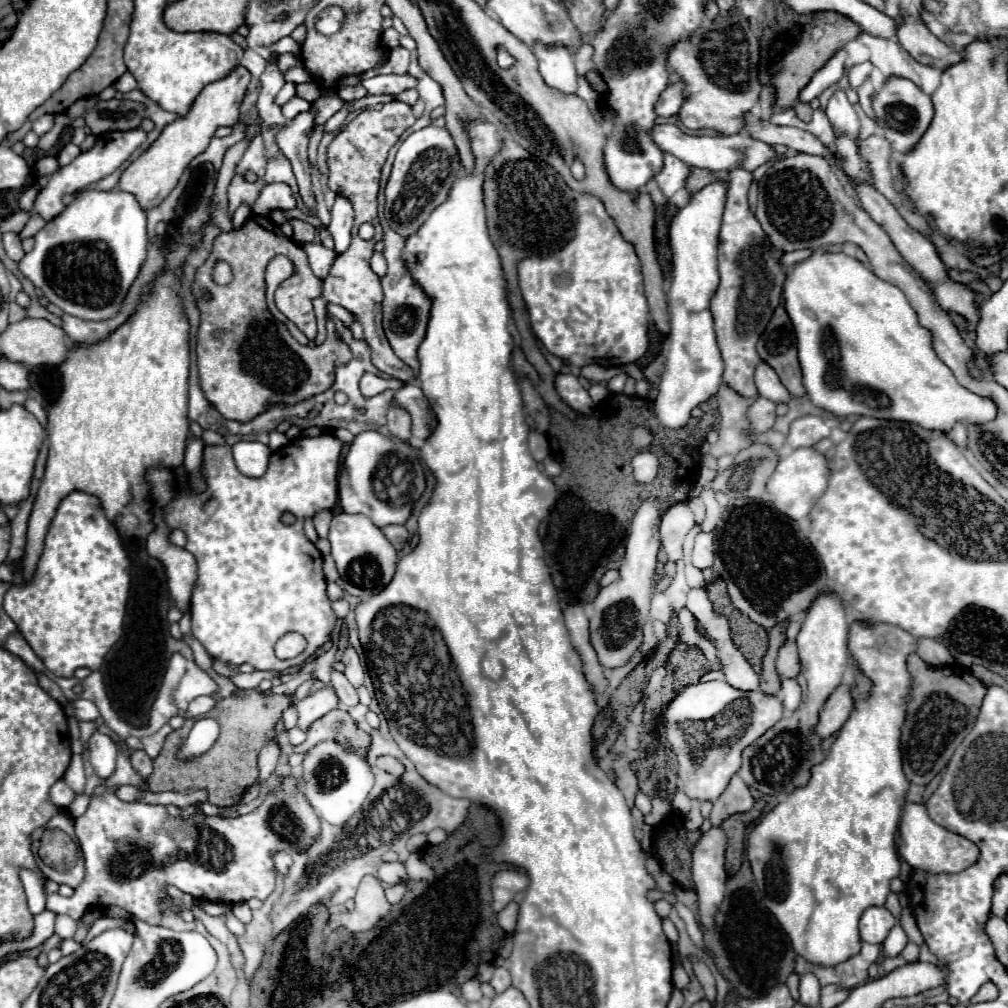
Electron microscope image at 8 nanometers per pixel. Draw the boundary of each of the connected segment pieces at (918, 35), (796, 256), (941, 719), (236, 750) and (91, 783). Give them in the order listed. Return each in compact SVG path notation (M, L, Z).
M902 14L900 20L902 28L898 28L896 38L916 62L946 68L962 60L962 54L950 50L942 40L938 40L918 14Z
M802 249L794 252L784 253L779 259L779 263L785 267L788 267L805 260L812 252L813 250L810 249Z
M916 654L908 656L908 670L912 674L914 700L908 704L908 716L902 728L902 764L912 784L926 786L948 764L958 744L974 726L986 686L962 666L932 668Z
M236 690L232 696L222 698L208 712L208 716L214 718L220 724L220 736L218 736L216 744L206 754L202 754L202 756L196 756L196 758L190 758L190 760L178 760L176 754L178 754L180 746L184 744L184 740L188 738L190 728L194 726L194 720L186 720L180 730L172 732L166 738L160 756L154 760L154 772L146 780L148 790L150 792L186 792L186 790L200 790L200 788L204 788L208 792L208 802L214 804L214 806L232 806L232 804L238 804L238 800L242 798L244 790L248 790L254 784L254 780L258 778L258 766L256 766L258 752L262 750L264 742L274 736L274 726L276 726L278 718L282 716L282 712L288 706L290 706L290 700L286 696L264 696L258 690Z
M84 754L84 767L85 767L85 773L86 773L86 785L85 785L84 792L87 795L92 796L96 786L105 783L105 781L100 779L96 775L90 762L88 761L88 759L86 757L86 754Z

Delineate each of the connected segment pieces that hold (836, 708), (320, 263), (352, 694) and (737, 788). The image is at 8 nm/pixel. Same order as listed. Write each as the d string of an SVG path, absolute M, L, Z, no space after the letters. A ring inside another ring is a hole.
M840 684L824 702L824 706L818 712L818 724L814 726L814 734L822 740L830 738L834 732L842 728L842 724L848 720L854 706L854 694L850 684Z
M314 242L304 244L302 248L304 248L304 252L306 252L308 258L310 258L310 266L312 266L314 274L316 274L318 278L326 278L332 262L334 262L334 258L336 258L336 252L334 252L334 250L328 250L328 248L324 248L324 246L318 246L318 244L314 244Z
M334 670L332 672L332 686L334 686L334 690L336 690L336 694L338 694L338 698L340 698L340 702L344 706L352 708L352 706L358 704L358 694L356 694L354 686L346 680L344 674L340 674L340 672Z
M738 774L732 776L728 788L722 792L722 796L718 800L714 800L714 808L710 812L710 822L716 826L720 822L724 822L726 818L730 818L732 814L740 814L740 812L748 812L754 804L754 798L748 790L748 786L742 782L742 778Z

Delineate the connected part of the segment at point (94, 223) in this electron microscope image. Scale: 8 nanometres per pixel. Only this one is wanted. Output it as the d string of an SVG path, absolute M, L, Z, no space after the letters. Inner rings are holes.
M82 190L34 240L32 252L18 262L20 272L62 312L84 320L106 320L118 312L146 260L146 212L130 192Z

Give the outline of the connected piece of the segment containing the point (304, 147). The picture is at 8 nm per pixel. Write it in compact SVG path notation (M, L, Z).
M310 108L308 112L298 114L276 136L280 150L292 164L292 170L296 174L298 188L300 188L300 198L302 198L304 206L310 210L310 214L316 208L316 198L312 192L312 178L310 178L310 162L308 162L308 142L314 132L314 118L316 118L316 110Z

